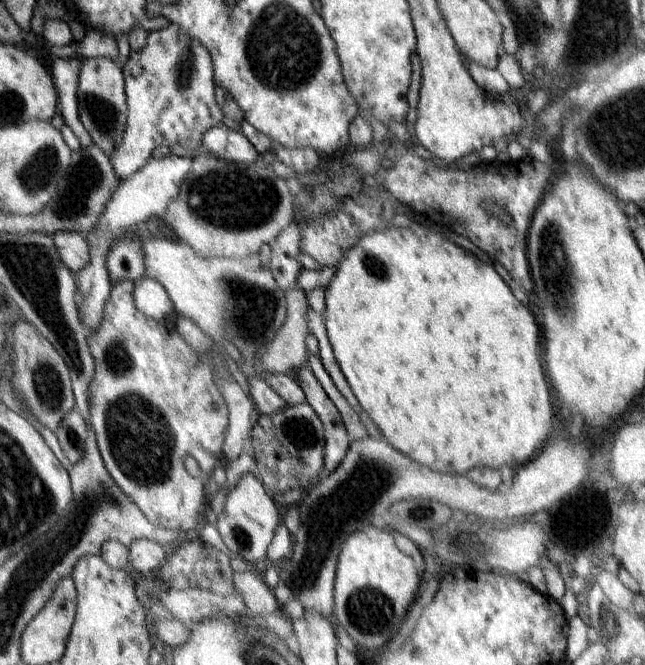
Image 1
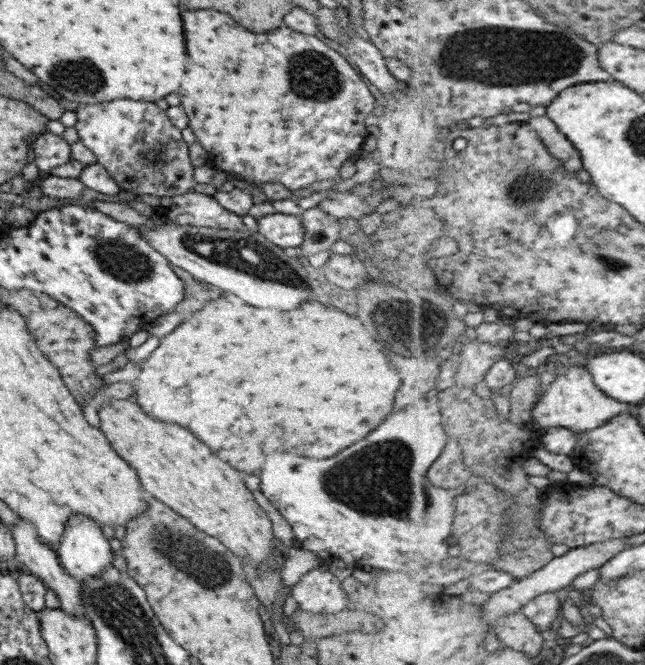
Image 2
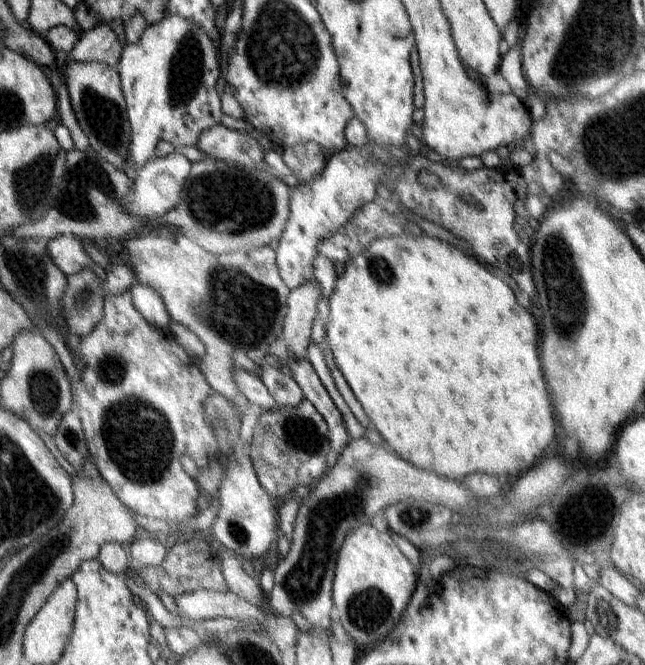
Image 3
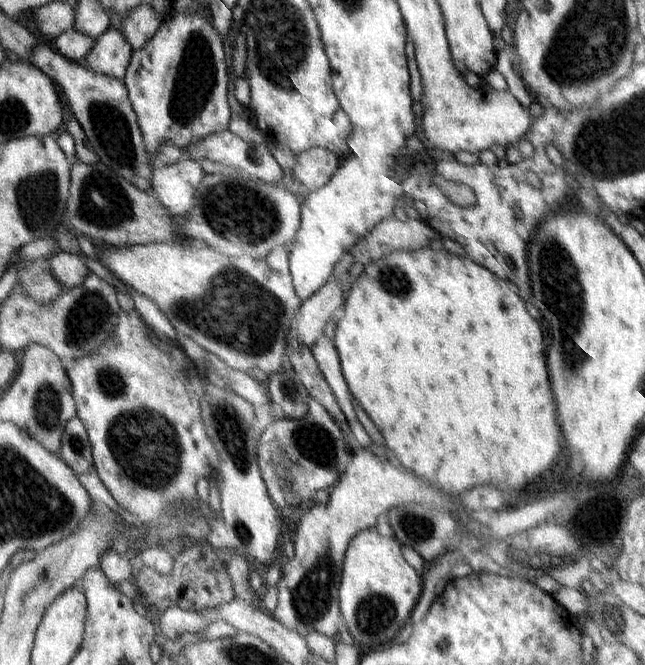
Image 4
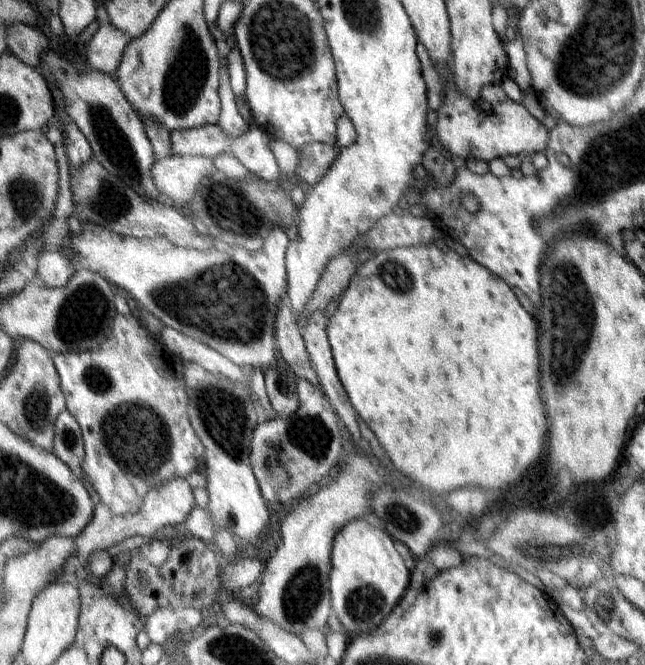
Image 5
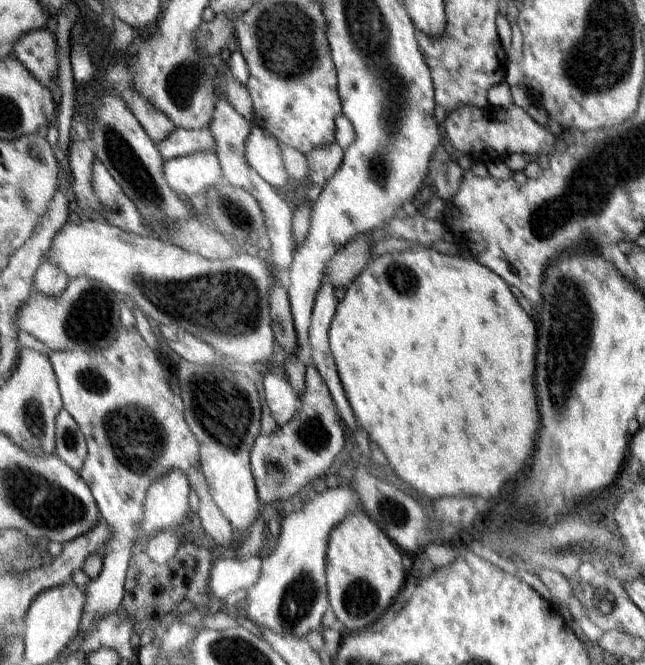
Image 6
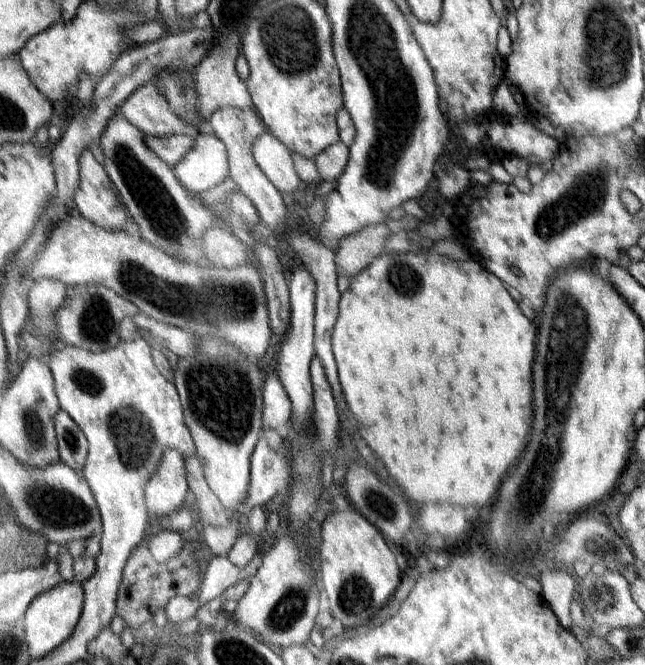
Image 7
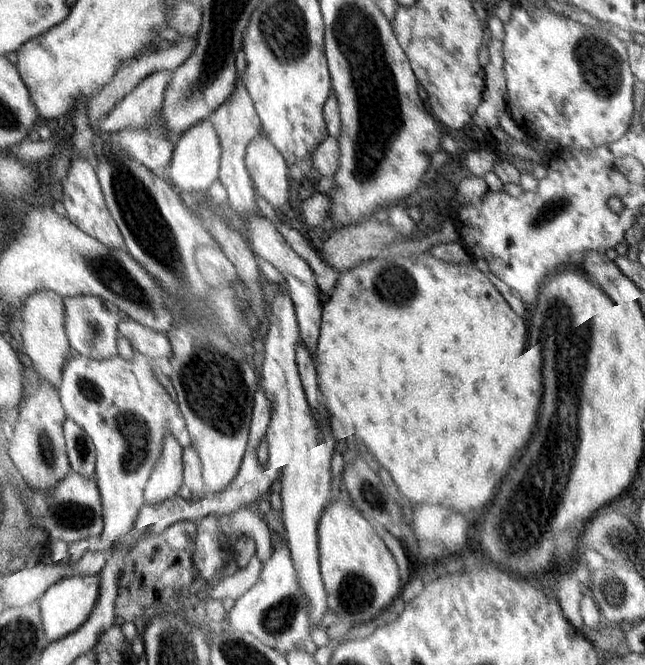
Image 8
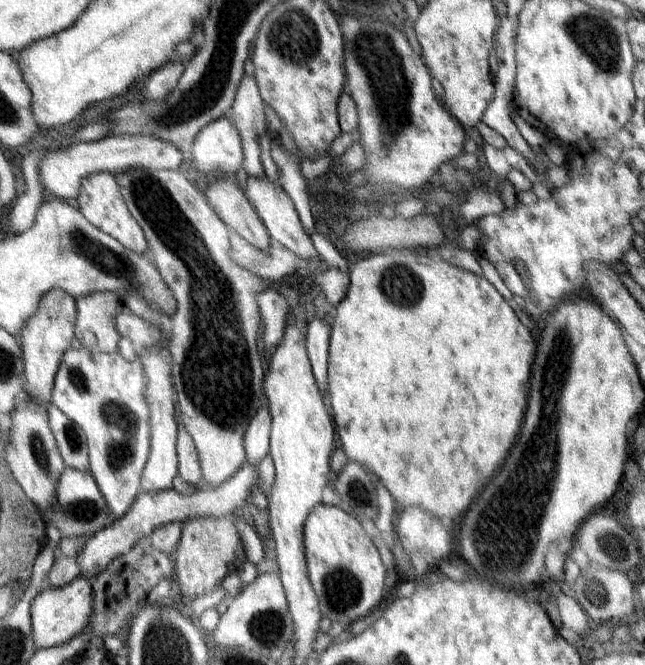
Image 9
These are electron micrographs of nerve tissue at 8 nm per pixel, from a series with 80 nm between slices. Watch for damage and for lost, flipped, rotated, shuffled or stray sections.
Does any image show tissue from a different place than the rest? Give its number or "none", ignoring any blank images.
2

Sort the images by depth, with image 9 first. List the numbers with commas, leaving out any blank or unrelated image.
9, 8, 7, 6, 5, 4, 3, 1

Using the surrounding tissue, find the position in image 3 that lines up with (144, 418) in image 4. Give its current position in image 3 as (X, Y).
(136, 411)

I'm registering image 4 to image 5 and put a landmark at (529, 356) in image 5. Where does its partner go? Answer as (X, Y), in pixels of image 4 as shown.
(537, 363)

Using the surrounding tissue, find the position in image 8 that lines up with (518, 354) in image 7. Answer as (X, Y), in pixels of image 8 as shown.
(509, 348)

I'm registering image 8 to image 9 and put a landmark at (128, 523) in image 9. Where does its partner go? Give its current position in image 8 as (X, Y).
(126, 525)

